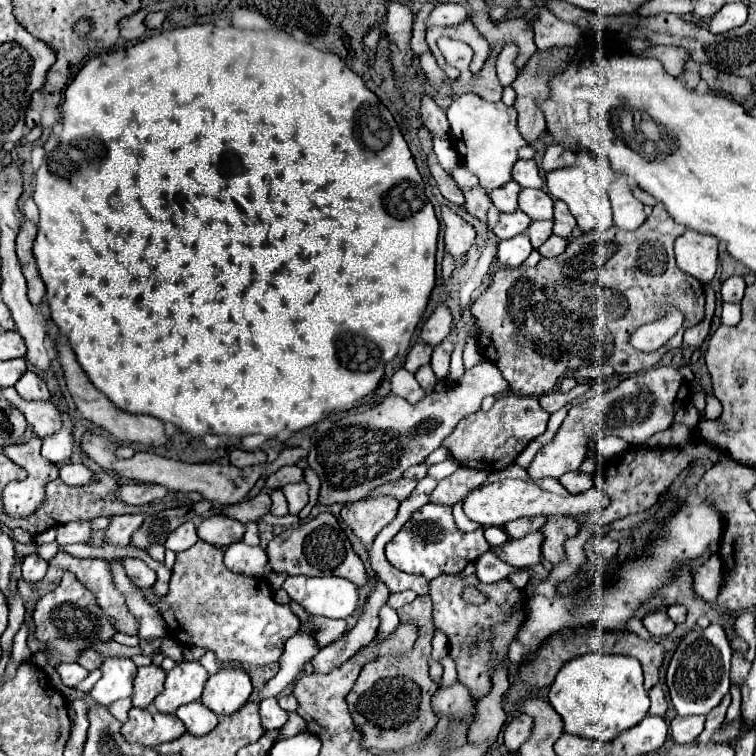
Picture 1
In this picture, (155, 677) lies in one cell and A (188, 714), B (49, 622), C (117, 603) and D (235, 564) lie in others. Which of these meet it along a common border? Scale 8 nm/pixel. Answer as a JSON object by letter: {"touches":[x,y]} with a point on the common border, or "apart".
{"A":"apart","B":"apart","C":"apart","D":"apart"}

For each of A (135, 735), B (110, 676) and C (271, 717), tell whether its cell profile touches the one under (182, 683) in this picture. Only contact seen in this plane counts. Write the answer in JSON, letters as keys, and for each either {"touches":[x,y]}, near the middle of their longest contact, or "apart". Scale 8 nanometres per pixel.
{"A":{"touches":[162,711]},"B":"apart","C":"apart"}

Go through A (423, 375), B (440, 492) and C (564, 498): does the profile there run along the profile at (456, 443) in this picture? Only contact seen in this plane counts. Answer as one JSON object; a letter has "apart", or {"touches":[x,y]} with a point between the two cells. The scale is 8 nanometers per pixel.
{"A":"apart","B":{"touches":[475,468]},"C":{"touches":[501,469]}}

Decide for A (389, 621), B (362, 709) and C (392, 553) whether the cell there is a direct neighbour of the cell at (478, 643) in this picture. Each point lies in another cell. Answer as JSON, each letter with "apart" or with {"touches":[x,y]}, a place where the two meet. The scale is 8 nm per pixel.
{"A":"apart","B":{"touches":[432,611]},"C":{"touches":[444,573]}}

